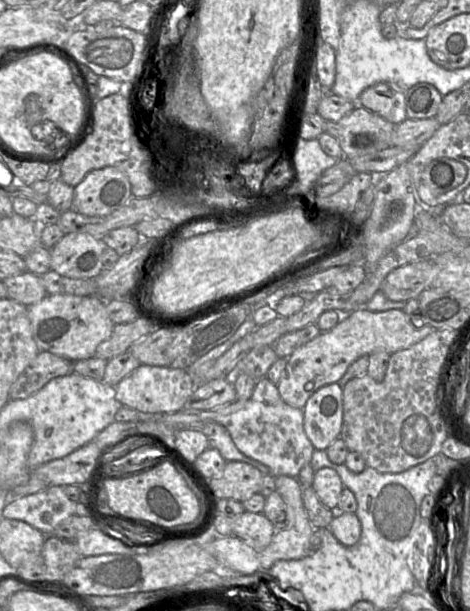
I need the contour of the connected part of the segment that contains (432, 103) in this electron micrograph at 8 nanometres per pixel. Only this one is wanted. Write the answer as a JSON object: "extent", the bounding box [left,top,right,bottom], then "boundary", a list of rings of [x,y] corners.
{"extent":[406,83,443,119],"boundary":[[[418,83],[406,91],[406,113],[410,119],[435,117],[443,96],[429,83]]]}

